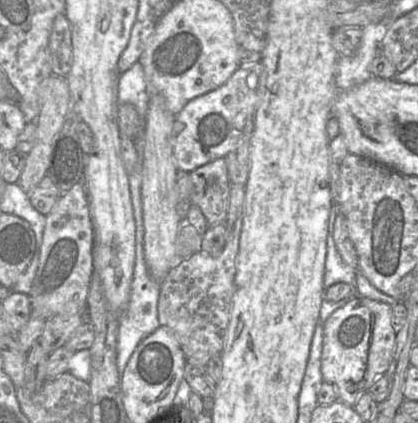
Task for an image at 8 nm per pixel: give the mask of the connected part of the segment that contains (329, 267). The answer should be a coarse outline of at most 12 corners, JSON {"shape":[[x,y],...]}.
{"shape":[[332,202],[327,234],[324,291],[336,283],[356,286],[358,270],[335,246],[338,203]]}

